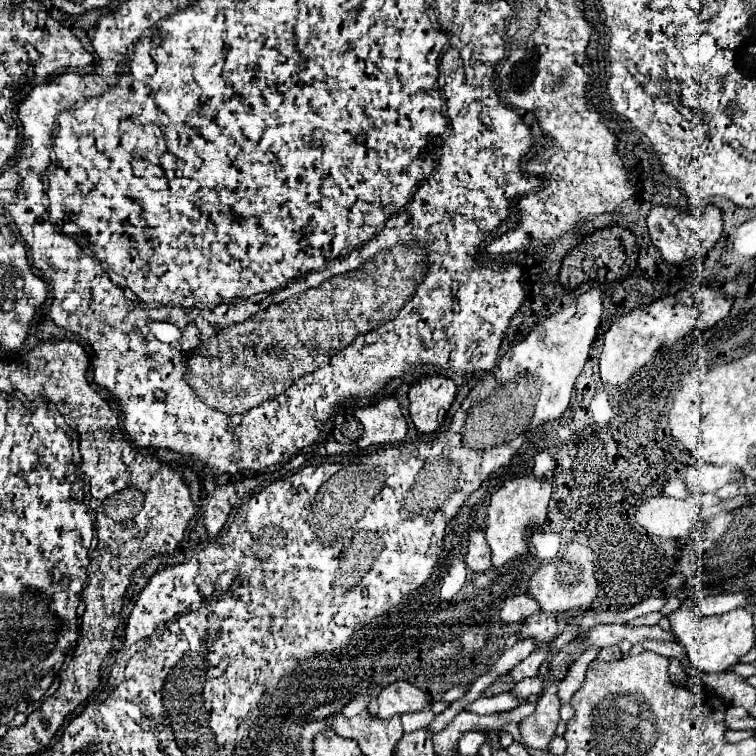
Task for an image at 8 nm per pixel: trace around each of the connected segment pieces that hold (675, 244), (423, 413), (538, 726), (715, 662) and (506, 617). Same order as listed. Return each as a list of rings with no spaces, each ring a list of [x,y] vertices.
[[[656,205],[650,209],[646,223],[648,223],[650,239],[656,245],[656,249],[662,253],[666,263],[680,263],[694,255],[708,253],[722,235],[722,215],[716,205],[706,205],[700,215],[690,215],[690,213],[682,213],[674,207]]]
[[[426,375],[410,391],[410,417],[420,433],[432,433],[440,427],[438,411],[450,409],[456,397],[456,385],[444,375]]]
[[[546,677],[544,679],[544,693],[536,703],[536,711],[520,723],[522,743],[532,749],[548,751],[552,737],[556,735],[556,725],[560,721],[560,699],[558,699],[558,685],[562,679]]]
[[[738,607],[724,615],[702,615],[698,609],[676,609],[668,615],[672,633],[678,641],[688,649],[688,659],[694,668],[704,673],[718,673],[728,669],[730,665],[738,663],[738,657],[748,653],[754,647],[754,627],[752,627],[752,613]]]
[[[516,595],[504,601],[504,607],[500,611],[500,617],[504,623],[510,625],[520,625],[526,617],[530,617],[532,613],[536,613],[540,609],[540,605],[536,605],[536,601],[530,595]]]

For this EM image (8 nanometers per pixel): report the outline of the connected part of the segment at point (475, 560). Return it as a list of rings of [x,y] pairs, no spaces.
[[[474,531],[468,539],[468,552],[466,554],[466,565],[474,571],[486,571],[492,561],[490,561],[490,547],[486,543],[486,537],[482,531]]]

